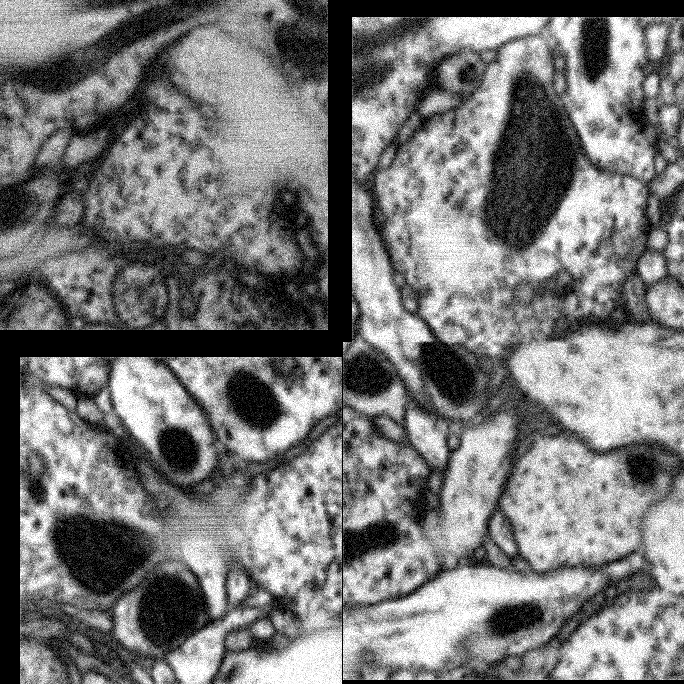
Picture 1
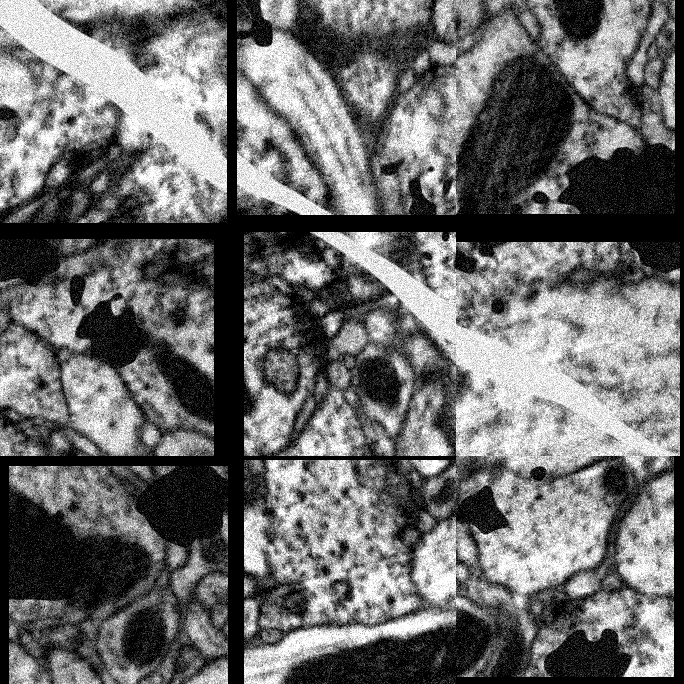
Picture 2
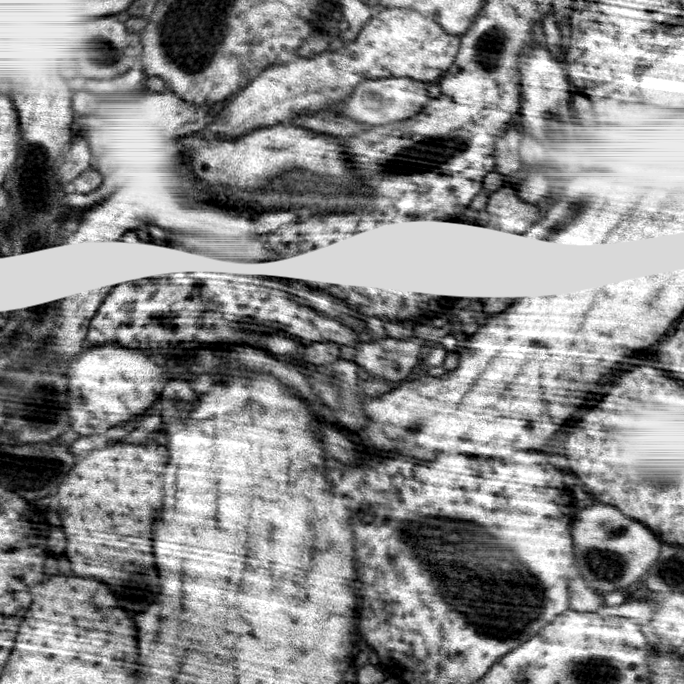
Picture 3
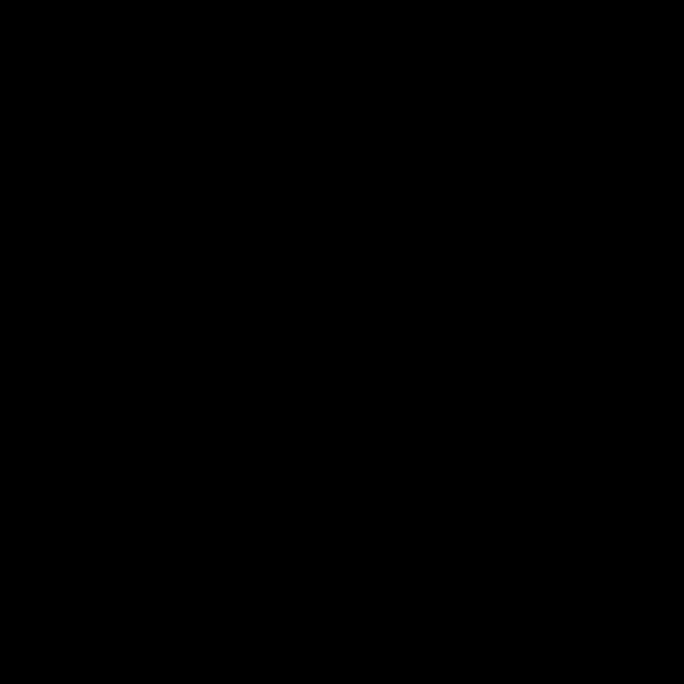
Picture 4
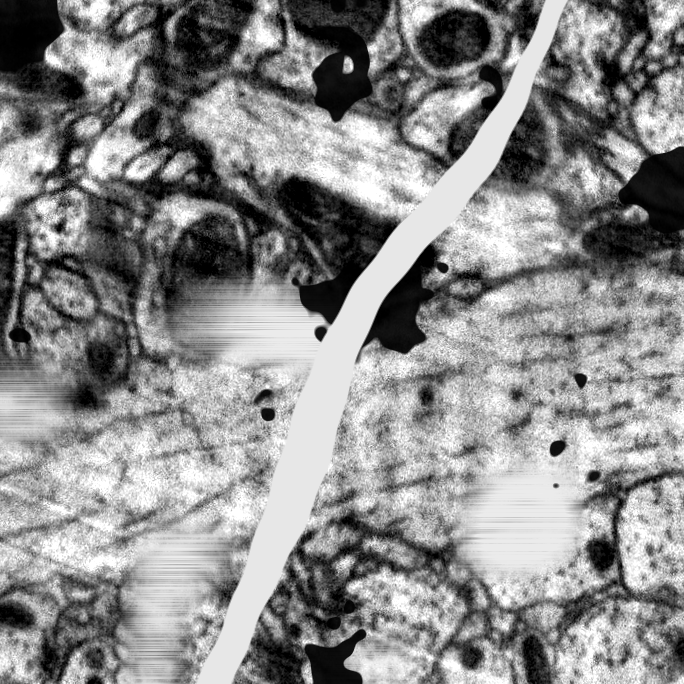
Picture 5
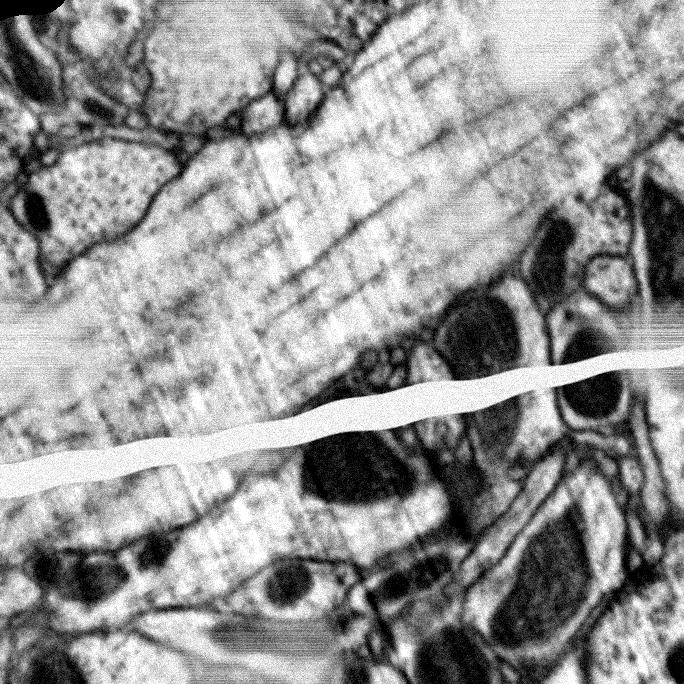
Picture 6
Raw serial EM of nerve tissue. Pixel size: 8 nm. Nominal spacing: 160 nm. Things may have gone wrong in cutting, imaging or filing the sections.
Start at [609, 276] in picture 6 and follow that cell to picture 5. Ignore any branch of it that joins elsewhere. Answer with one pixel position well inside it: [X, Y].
[70, 292]

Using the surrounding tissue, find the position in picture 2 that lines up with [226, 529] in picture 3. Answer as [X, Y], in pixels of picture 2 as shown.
[523, 441]

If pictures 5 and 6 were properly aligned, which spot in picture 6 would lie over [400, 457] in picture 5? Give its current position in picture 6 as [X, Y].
[260, 247]

